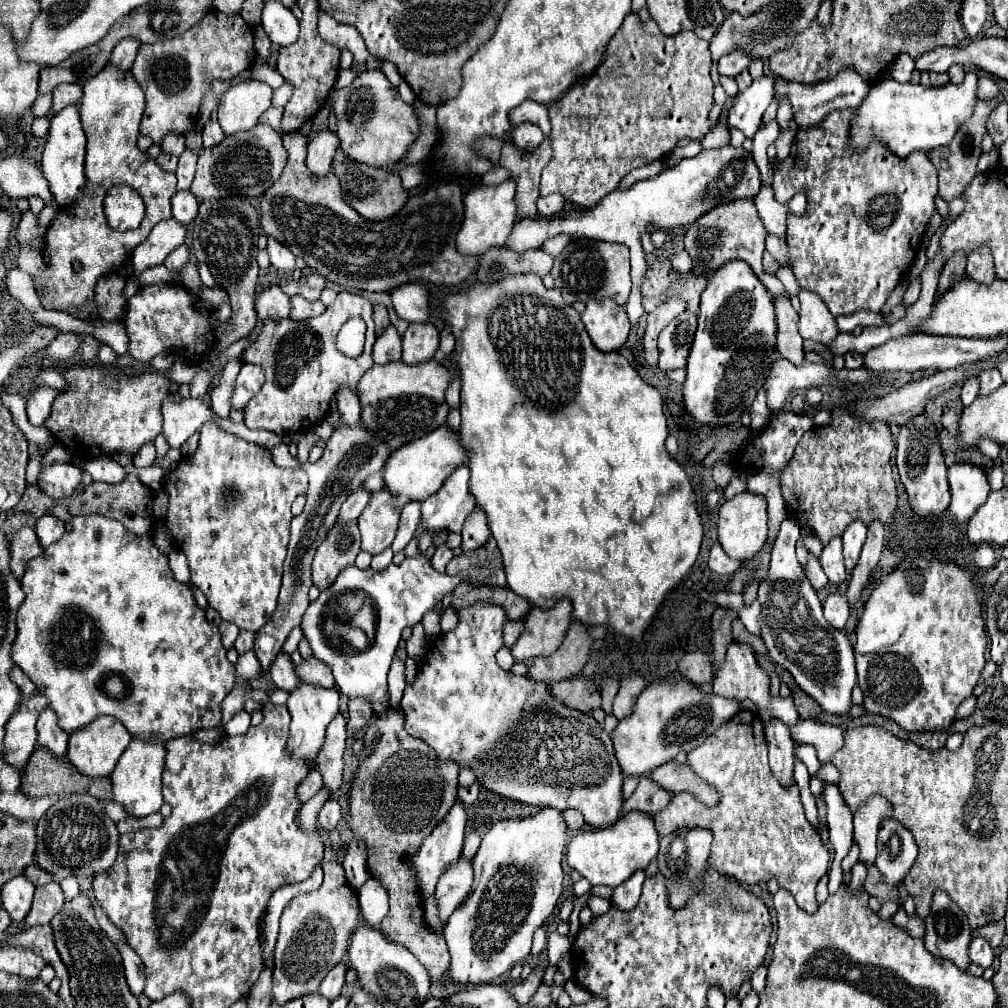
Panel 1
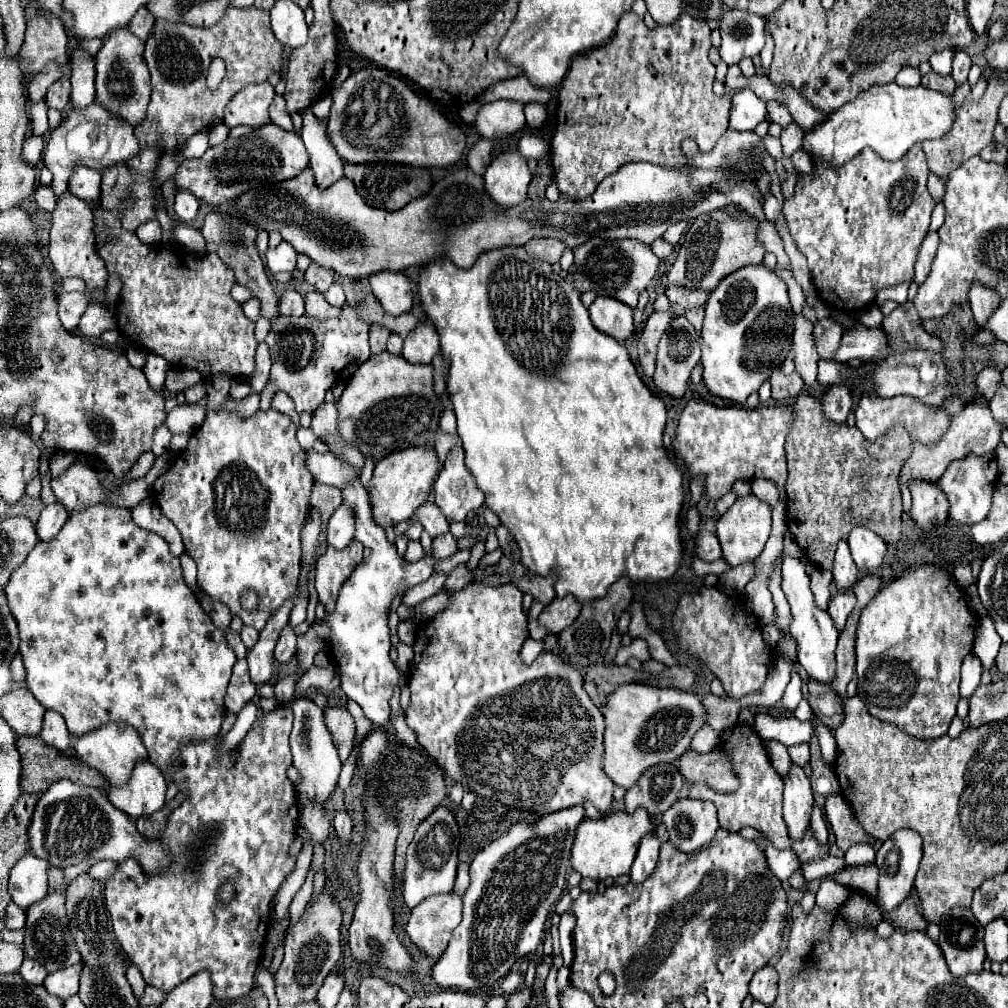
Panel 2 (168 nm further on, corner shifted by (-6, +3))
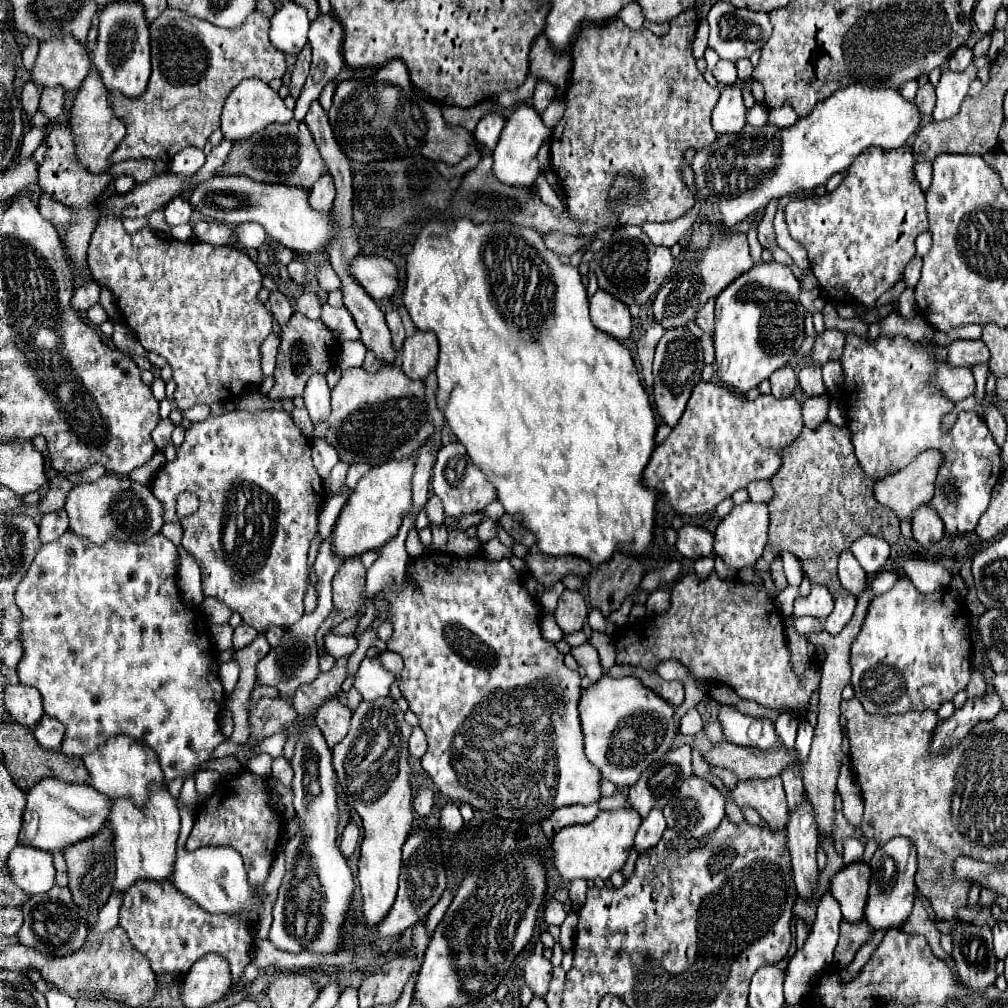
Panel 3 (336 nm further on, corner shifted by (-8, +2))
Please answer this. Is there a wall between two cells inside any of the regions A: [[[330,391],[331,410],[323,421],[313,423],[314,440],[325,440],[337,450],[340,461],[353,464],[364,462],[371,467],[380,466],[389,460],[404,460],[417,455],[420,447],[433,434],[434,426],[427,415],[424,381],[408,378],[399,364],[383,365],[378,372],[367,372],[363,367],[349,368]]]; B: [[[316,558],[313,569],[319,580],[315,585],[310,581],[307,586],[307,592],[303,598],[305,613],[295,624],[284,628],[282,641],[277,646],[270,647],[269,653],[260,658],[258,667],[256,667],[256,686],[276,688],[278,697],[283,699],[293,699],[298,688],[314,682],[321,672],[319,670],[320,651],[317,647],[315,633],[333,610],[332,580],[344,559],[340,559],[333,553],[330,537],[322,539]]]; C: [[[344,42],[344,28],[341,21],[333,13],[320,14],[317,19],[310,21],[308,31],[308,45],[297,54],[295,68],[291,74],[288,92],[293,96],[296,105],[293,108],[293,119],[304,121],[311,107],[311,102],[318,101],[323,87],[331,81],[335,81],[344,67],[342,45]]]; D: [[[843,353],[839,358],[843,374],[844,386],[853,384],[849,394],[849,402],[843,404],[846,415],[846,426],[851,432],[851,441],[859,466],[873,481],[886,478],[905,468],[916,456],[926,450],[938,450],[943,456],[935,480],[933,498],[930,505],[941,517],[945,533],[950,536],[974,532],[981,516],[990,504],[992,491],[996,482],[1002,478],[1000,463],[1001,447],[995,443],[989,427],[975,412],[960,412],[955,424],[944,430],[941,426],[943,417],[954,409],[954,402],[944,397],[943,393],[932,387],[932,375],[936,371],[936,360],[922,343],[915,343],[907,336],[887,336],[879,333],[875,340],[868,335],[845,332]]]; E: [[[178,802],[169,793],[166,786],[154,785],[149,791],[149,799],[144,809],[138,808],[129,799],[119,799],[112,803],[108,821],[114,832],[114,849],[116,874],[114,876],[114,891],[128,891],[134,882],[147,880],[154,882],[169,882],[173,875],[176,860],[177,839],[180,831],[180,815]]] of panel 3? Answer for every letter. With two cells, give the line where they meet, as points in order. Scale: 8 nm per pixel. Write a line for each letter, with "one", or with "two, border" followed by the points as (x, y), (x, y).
A: one
B: two, border (314, 585), (316, 604), (309, 613), (304, 613)
C: two, border (309, 44), (311, 49), (309, 70), (302, 90), (295, 100)
D: one
E: one

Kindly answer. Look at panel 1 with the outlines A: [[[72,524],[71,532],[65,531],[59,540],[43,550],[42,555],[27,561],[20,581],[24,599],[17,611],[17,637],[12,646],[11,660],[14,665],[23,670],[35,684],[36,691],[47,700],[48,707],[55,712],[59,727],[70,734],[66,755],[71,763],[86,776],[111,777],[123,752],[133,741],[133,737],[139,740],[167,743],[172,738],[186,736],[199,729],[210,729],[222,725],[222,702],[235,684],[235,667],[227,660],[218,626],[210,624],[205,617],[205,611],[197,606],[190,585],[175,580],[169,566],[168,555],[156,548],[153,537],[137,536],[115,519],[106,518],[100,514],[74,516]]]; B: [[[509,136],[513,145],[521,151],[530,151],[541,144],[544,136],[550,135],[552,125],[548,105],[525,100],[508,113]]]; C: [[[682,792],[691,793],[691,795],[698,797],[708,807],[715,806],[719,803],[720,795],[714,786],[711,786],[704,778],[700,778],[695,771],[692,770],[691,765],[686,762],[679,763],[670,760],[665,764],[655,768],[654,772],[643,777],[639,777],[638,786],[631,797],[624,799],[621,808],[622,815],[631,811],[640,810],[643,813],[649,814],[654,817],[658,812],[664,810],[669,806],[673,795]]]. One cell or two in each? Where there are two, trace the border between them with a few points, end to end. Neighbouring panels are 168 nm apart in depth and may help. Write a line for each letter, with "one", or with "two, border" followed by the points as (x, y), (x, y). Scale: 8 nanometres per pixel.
A: two, border (70, 734), (75, 729), (82, 727), (99, 716), (112, 715), (133, 736)
B: two, border (510, 131), (519, 124), (529, 121), (534, 123), (544, 135)
C: two, border (648, 774), (661, 785), (674, 794)

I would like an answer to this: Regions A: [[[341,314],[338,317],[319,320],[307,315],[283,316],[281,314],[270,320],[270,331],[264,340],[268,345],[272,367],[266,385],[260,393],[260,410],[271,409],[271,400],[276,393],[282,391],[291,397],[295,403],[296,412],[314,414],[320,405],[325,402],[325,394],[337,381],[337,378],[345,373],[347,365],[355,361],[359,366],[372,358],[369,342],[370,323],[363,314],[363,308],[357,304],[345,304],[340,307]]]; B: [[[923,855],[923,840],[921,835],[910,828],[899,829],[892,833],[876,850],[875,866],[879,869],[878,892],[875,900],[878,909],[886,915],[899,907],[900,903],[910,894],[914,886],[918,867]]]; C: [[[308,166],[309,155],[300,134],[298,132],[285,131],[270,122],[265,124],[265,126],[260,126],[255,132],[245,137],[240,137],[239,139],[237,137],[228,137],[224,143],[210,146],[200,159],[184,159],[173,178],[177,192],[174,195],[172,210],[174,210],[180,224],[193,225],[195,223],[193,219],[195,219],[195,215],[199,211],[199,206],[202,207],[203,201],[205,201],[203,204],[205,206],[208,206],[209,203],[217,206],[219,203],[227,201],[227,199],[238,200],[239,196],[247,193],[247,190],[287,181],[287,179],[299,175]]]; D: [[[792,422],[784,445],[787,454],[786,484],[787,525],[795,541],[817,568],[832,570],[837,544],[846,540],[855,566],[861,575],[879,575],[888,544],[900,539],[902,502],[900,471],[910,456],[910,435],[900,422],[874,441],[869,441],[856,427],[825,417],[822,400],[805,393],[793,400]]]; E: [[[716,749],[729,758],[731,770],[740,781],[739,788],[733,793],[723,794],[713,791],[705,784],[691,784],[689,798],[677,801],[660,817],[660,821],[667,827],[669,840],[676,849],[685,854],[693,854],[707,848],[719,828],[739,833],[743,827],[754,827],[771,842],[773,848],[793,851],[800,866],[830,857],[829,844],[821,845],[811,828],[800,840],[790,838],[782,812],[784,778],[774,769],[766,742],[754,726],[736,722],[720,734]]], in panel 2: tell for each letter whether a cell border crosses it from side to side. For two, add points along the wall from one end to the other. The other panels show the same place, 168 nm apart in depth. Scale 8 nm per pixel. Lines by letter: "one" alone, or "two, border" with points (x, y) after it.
A: one
B: one
C: two, border (177, 191), (180, 188), (186, 188), (201, 204)
D: two, border (846, 539), (856, 526), (862, 524), (873, 530), (887, 544)
E: two, border (689, 798), (695, 797), (709, 800), (715, 807), (720, 827)

